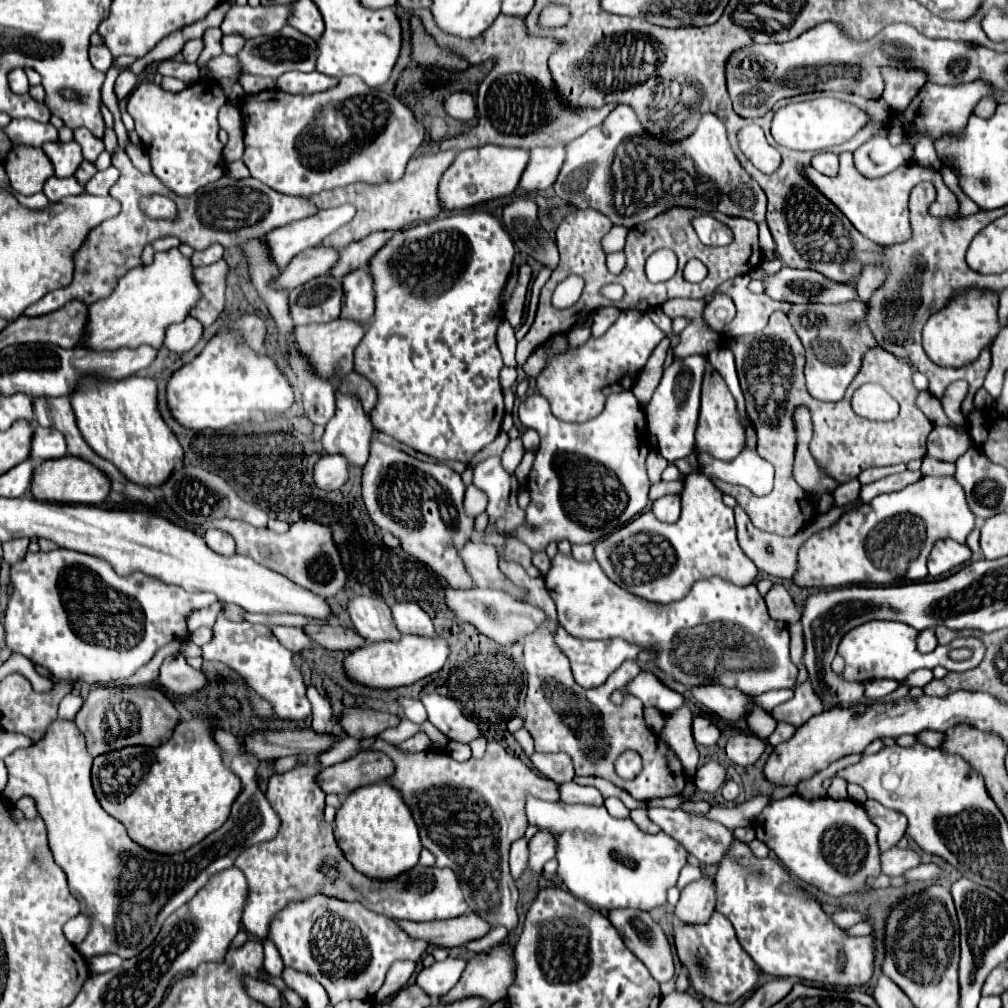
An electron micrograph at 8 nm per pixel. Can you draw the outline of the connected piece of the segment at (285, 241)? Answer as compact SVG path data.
M339 205L335 209L323 209L315 215L309 215L299 221L291 221L283 227L271 229L265 237L265 245L269 247L271 261L277 267L285 267L289 259L293 259L299 251L319 245L327 235L349 223L355 215L353 205Z

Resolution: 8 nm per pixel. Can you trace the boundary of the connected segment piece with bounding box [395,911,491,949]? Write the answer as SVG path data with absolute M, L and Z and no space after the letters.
M473 911L447 919L447 921L427 921L427 923L415 923L415 921L395 921L407 935L415 939L423 939L429 945L435 947L461 947L467 941L479 939L485 933L489 933L491 925L487 921L479 919Z

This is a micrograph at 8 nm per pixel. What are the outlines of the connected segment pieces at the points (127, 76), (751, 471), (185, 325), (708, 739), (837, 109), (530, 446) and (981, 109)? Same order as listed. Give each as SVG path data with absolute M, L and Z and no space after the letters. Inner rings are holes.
M121 69L119 77L115 81L115 95L117 95L117 99L123 101L135 89L135 85L137 85L137 75L133 71L129 71L129 69Z
M745 447L745 451L741 451L741 455L731 463L711 459L711 455L703 453L699 455L699 467L705 477L715 477L731 485L745 485L755 495L767 495L773 489L773 465L761 459L757 451L751 451L749 447Z
M187 315L181 323L167 327L165 345L175 353L185 353L191 347L195 347L195 343L201 339L201 333L203 333L203 325L191 315Z
M695 717L693 719L693 737L695 737L695 743L701 743L701 745L713 745L717 743L719 739L719 729L717 725L713 725L707 717Z
M819 97L813 101L805 103L791 103L781 107L771 125L771 135L773 139L789 149L799 149L799 151L823 151L833 145L841 145L849 141L859 129L863 129L869 121L869 115L845 101L831 99L831 97Z
M527 429L527 431L521 435L521 441L523 441L525 451L535 451L535 449L539 447L539 435L537 435L533 429Z
M987 95L983 101L979 101L975 105L975 115L979 117L991 117L995 113L995 107L997 107L997 101L993 101L993 95Z

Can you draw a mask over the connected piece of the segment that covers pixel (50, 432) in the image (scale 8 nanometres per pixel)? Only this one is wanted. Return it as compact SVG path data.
M35 427L31 437L31 459L57 459L67 455L67 443L55 429Z

